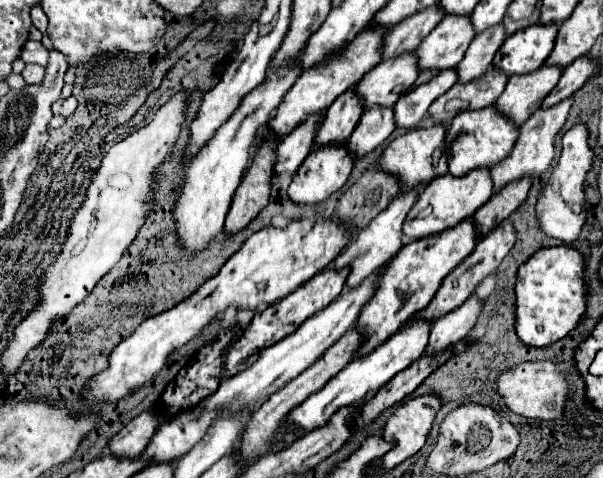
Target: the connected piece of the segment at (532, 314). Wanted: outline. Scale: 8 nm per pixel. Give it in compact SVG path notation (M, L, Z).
M557 246L557 248L541 248L533 254L517 272L517 336L529 346L549 346L561 338L565 338L571 330L577 328L581 318L587 310L587 286L583 280L585 258L571 246Z

